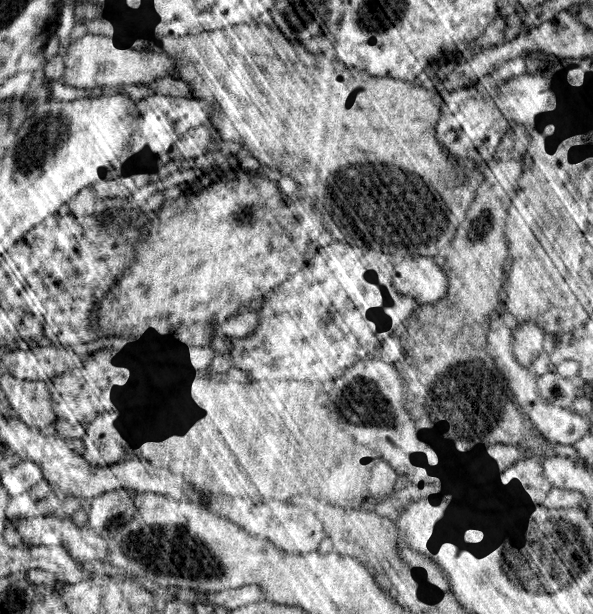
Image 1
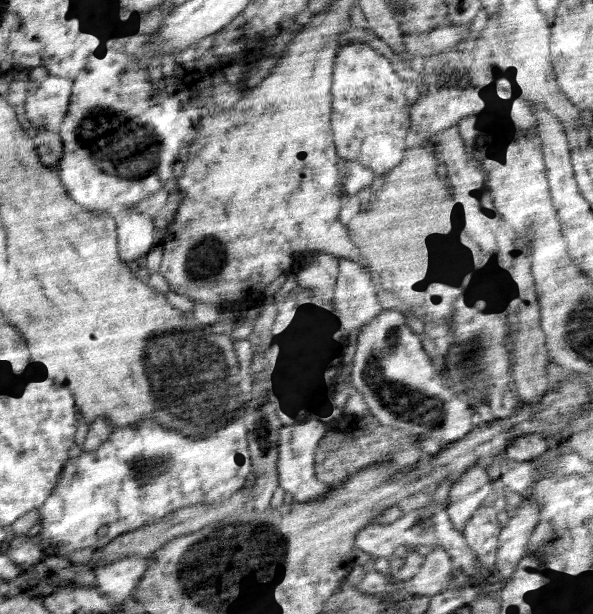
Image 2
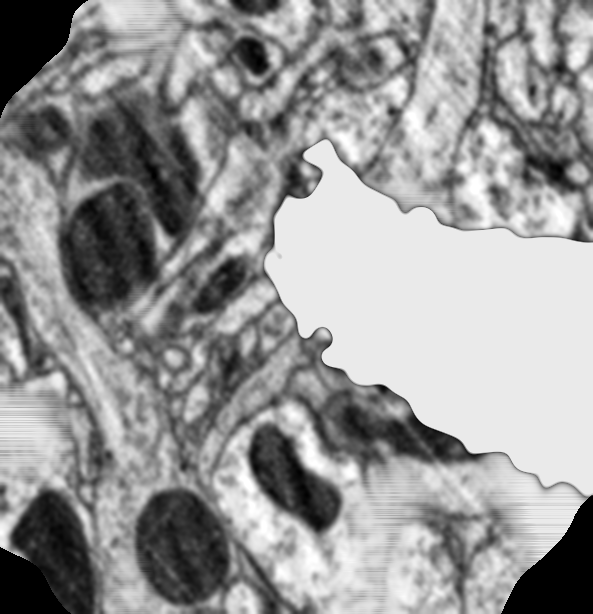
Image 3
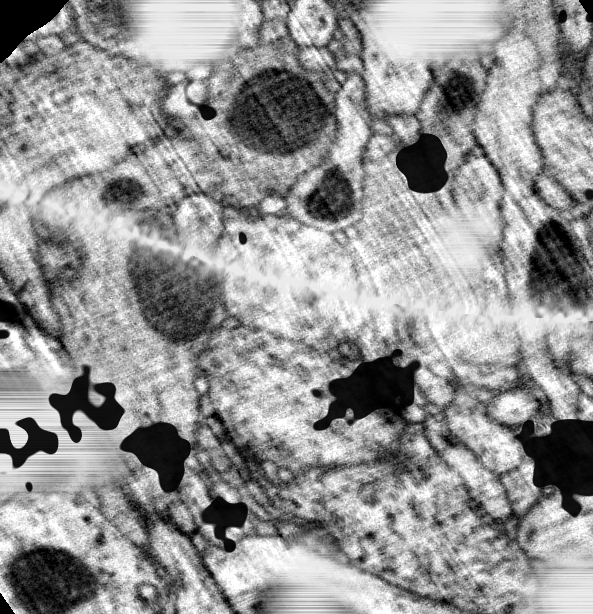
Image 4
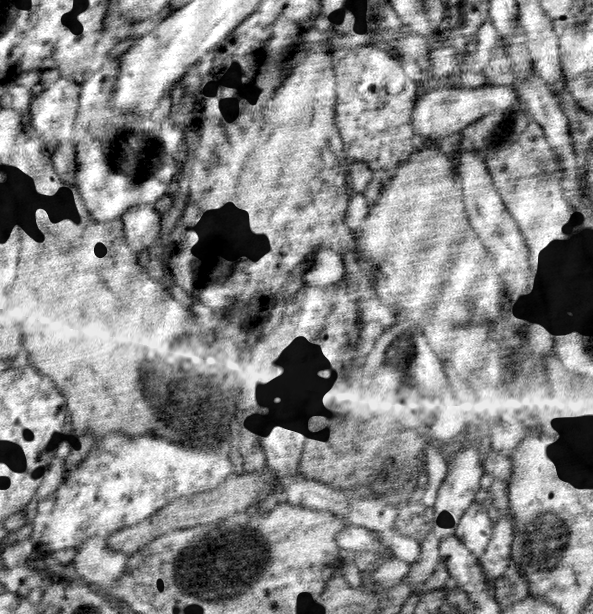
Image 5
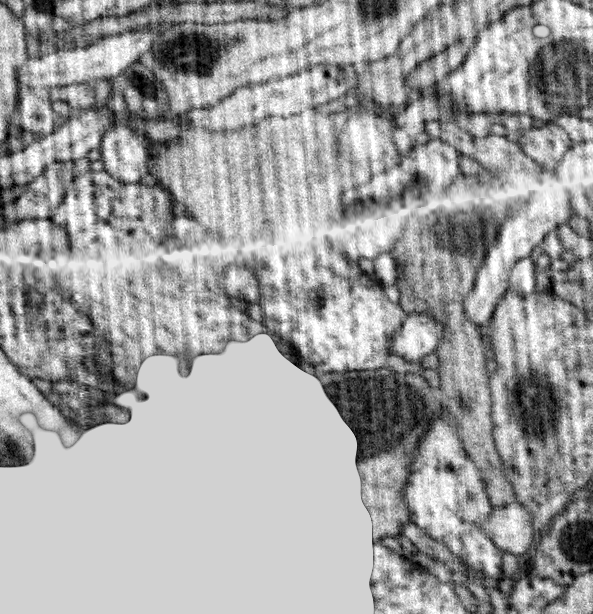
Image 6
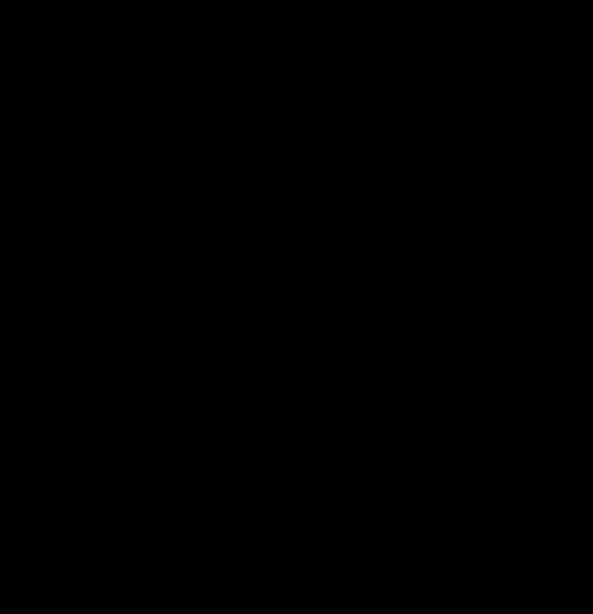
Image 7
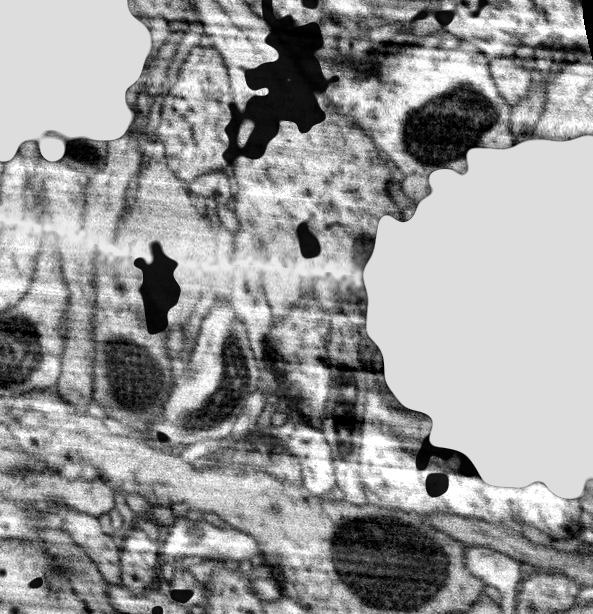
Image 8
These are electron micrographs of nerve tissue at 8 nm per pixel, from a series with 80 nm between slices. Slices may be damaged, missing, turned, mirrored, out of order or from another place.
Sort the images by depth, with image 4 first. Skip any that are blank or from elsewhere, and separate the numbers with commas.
4, 1, 6, 5, 2, 8, 3

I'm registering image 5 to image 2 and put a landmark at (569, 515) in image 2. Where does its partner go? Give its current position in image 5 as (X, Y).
(560, 513)

